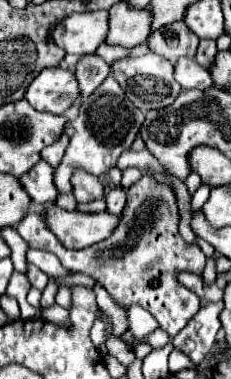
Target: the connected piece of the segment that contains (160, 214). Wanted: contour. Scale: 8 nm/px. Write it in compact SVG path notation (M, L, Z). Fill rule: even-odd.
M159 185L157 197L143 201L127 229L117 229L109 239L85 249L63 247L45 227L39 211L29 211L17 225L17 231L29 247L57 255L61 265L71 273L83 273L95 279L103 289L107 289L111 299L117 299L117 303L125 307L125 311L129 311L131 305L147 309L157 319L159 327L169 333L169 337L177 335L199 311L199 297L177 283L177 275L181 271L201 275L207 257L197 243L187 243L181 237L175 193L165 185Z

